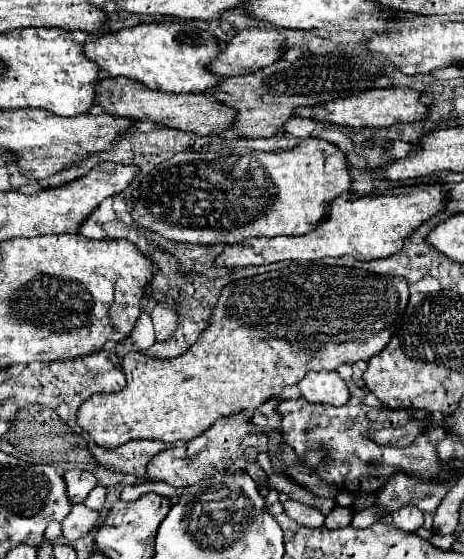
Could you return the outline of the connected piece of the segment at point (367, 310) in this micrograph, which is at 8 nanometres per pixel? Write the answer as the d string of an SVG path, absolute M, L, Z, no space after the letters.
M290 263L284 269L278 271L270 271L270 273L262 273L262 275L254 275L248 279L238 279L232 281L230 285L226 285L220 293L220 299L212 311L212 317L208 321L208 327L202 331L202 335L198 337L198 341L180 357L174 359L154 359L148 357L146 353L140 351L132 351L122 359L122 371L126 375L126 387L118 393L96 393L92 397L88 397L76 417L78 417L78 425L96 441L96 445L104 447L104 449L116 449L132 439L152 439L152 441L162 441L162 443L176 443L176 441L190 441L192 437L200 435L204 429L210 427L210 423L214 423L216 419L222 417L230 417L234 411L246 411L246 409L256 409L258 405L262 405L264 401L278 397L280 391L286 385L296 385L298 381L302 381L302 377L308 371L334 371L338 365L342 363L356 363L356 361L368 361L370 357L374 357L376 353L380 353L392 333L396 331L396 325L400 323L400 317L406 309L406 301L408 301L410 293L408 293L408 283L402 277L384 277L384 275L374 275L362 269L350 269L350 267L338 267L338 265L316 265L316 263Z

